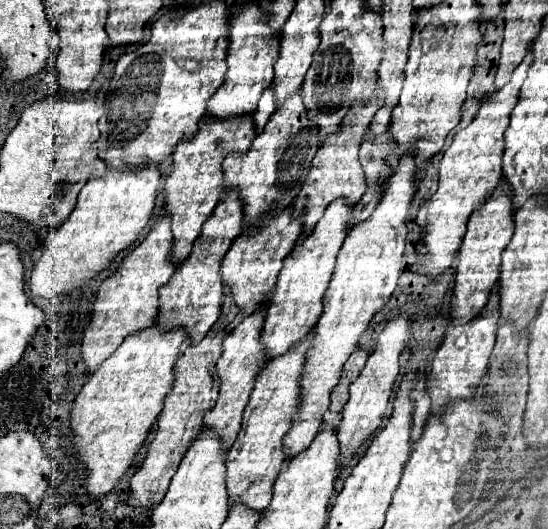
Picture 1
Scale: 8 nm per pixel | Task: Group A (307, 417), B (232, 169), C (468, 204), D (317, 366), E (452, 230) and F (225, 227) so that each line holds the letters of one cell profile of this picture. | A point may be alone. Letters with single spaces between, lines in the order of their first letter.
A D
B
C E
F

